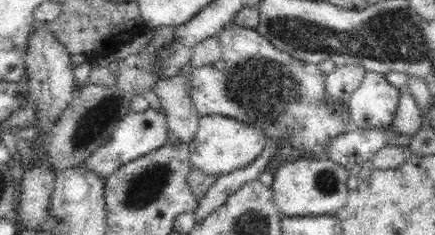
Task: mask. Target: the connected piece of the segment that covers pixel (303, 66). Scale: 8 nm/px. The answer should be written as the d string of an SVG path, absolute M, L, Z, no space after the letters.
M225 25L218 34L222 48L221 59L213 65L195 68L191 74L191 99L200 116L221 115L237 119L242 124L253 126L264 133L265 141L280 142L291 146L301 153L315 159L325 159L326 147L333 138L339 138L353 129L346 102L333 103L327 93L327 75L319 69L319 64L301 61L292 54L275 48L255 29L246 29L237 25Z

